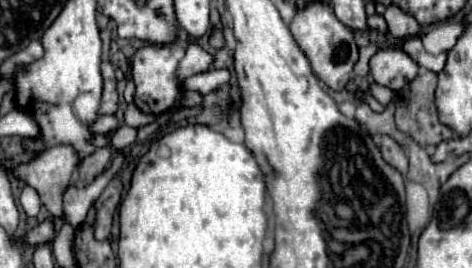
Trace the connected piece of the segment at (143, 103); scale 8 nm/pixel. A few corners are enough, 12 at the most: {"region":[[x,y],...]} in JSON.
{"region":[[141,47],[131,65],[135,105],[181,105],[183,47]]}

